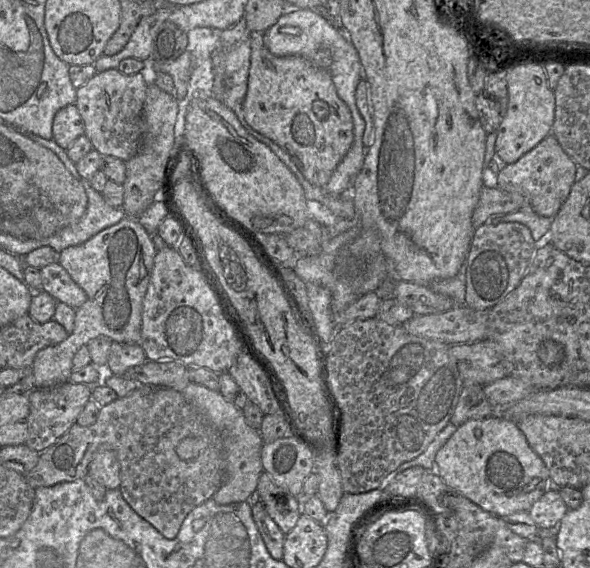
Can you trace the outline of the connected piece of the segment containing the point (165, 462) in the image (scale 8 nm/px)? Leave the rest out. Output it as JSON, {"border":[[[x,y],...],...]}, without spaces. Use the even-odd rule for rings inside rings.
{"border":[[[139,385],[130,394],[124,397],[118,397],[112,402],[100,407],[100,412],[97,420],[89,426],[81,426],[74,424],[71,428],[65,432],[53,445],[46,448],[40,453],[39,461],[36,466],[25,475],[27,483],[35,490],[39,487],[49,487],[56,485],[61,482],[71,482],[78,479],[84,479],[88,474],[88,468],[90,462],[93,459],[95,452],[99,449],[111,449],[115,452],[117,459],[120,464],[120,491],[125,501],[130,507],[143,519],[153,525],[164,537],[168,539],[174,539],[179,533],[181,524],[183,523],[187,514],[196,506],[202,504],[206,500],[213,497],[218,491],[222,483],[224,482],[225,476],[225,459],[224,459],[224,442],[219,430],[214,427],[191,403],[181,391],[171,389],[170,387],[152,387]],[[193,437],[200,440],[200,452],[190,460],[182,459],[178,454],[178,445],[184,438]]]}

